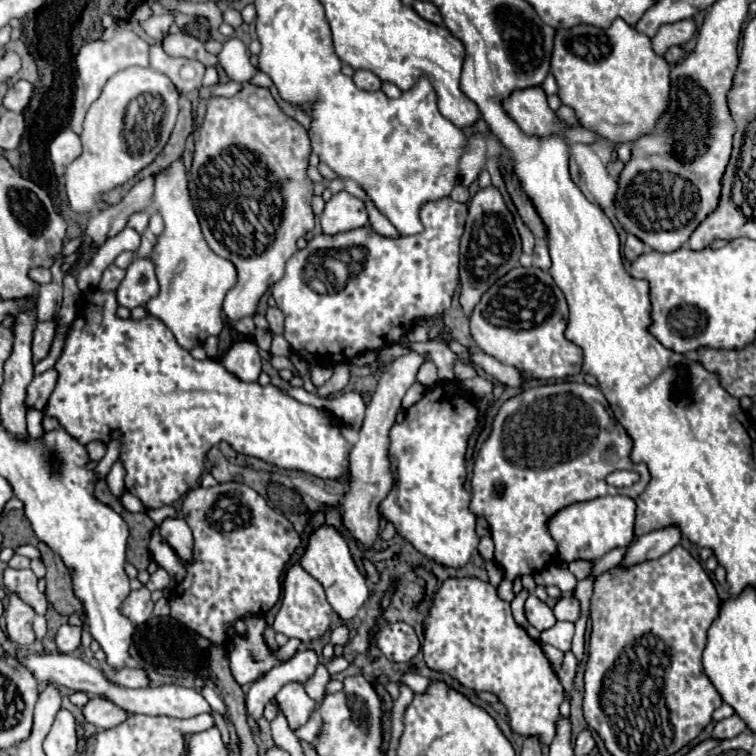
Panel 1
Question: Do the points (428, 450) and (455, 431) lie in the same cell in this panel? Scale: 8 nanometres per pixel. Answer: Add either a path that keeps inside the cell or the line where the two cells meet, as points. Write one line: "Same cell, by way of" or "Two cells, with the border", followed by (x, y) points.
Same cell, by way of (444, 446)

